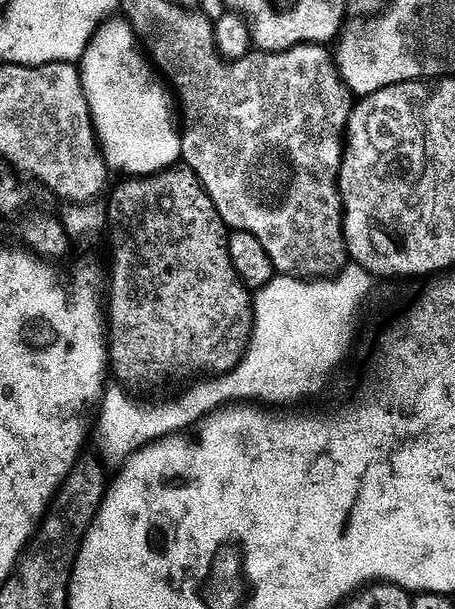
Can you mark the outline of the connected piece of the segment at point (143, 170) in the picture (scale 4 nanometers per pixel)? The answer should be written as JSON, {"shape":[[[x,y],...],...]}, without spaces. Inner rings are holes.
{"shape":[[[119,21],[115,27],[103,25],[86,46],[86,54],[80,60],[80,70],[84,93],[90,106],[90,117],[94,121],[94,134],[98,136],[107,168],[114,170],[115,167],[116,170],[123,171],[121,174],[126,177],[145,177],[165,171],[182,159],[183,132],[176,118],[175,100],[163,76],[155,70],[149,58],[141,50],[134,51],[134,47],[136,48],[135,36],[125,22]]]}

